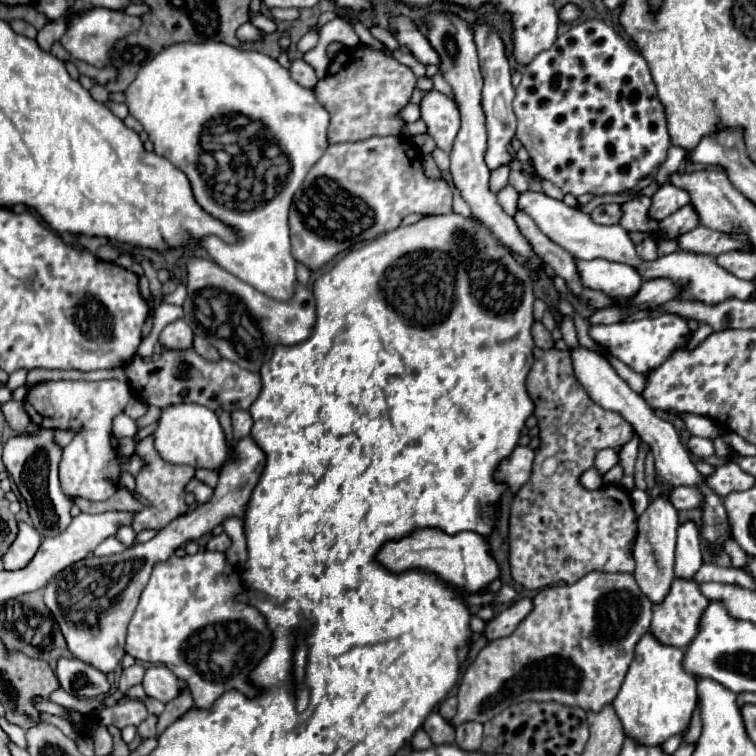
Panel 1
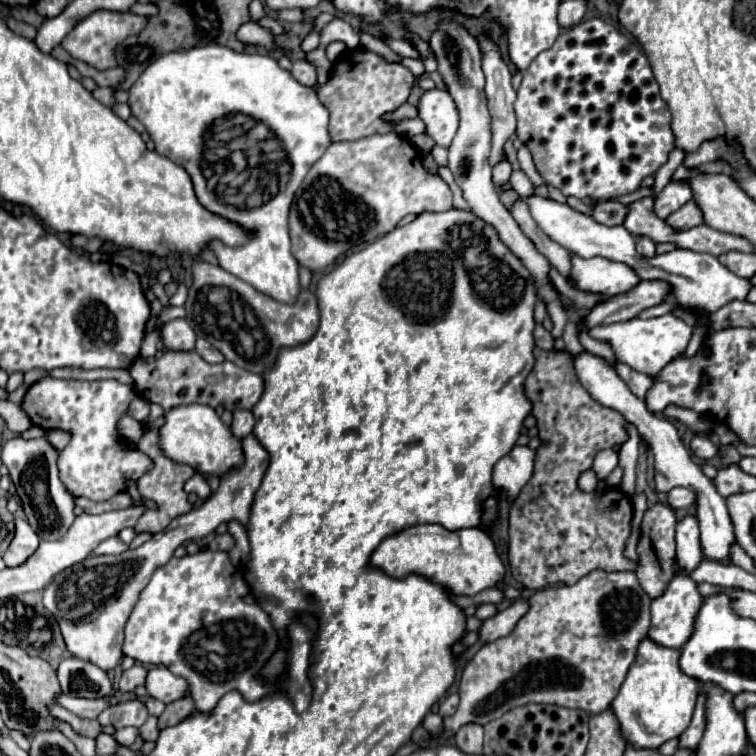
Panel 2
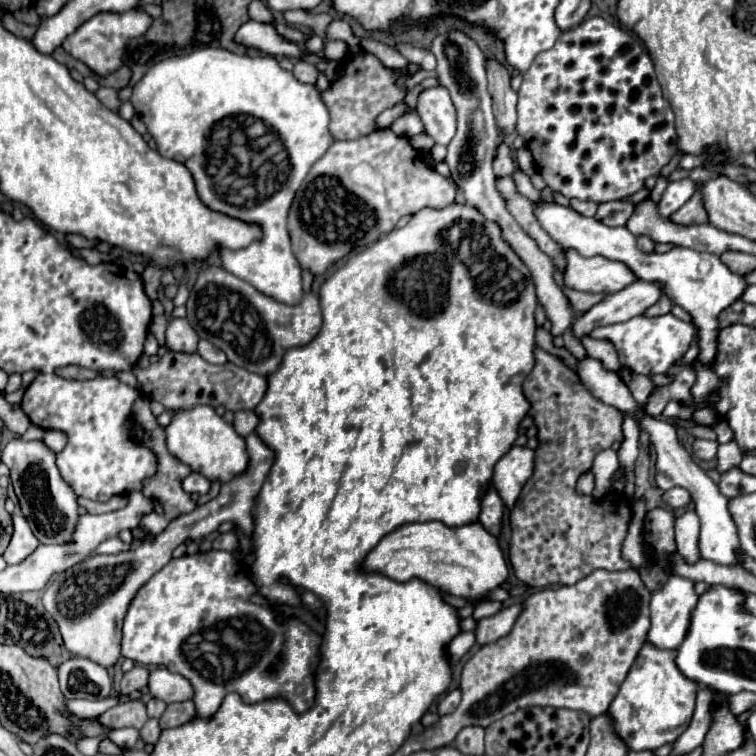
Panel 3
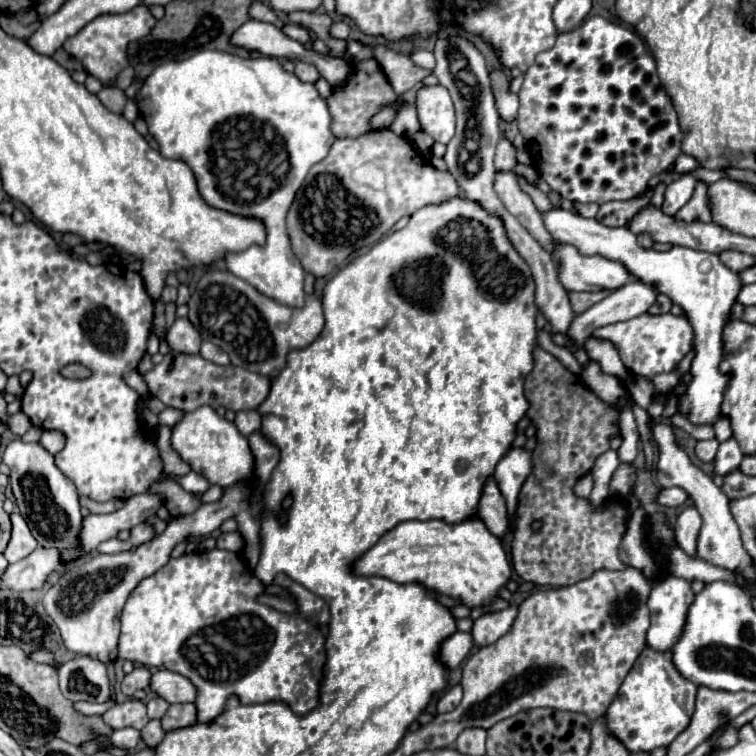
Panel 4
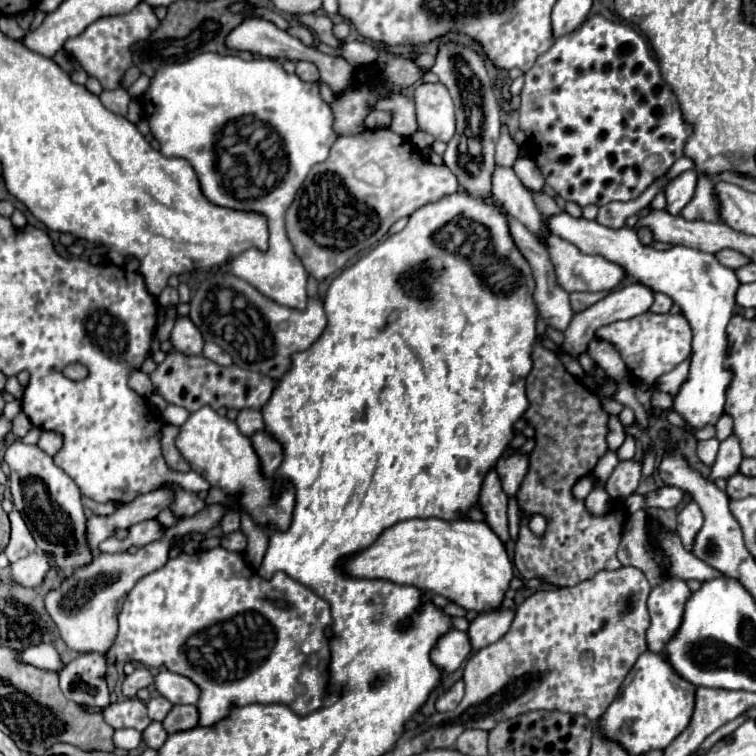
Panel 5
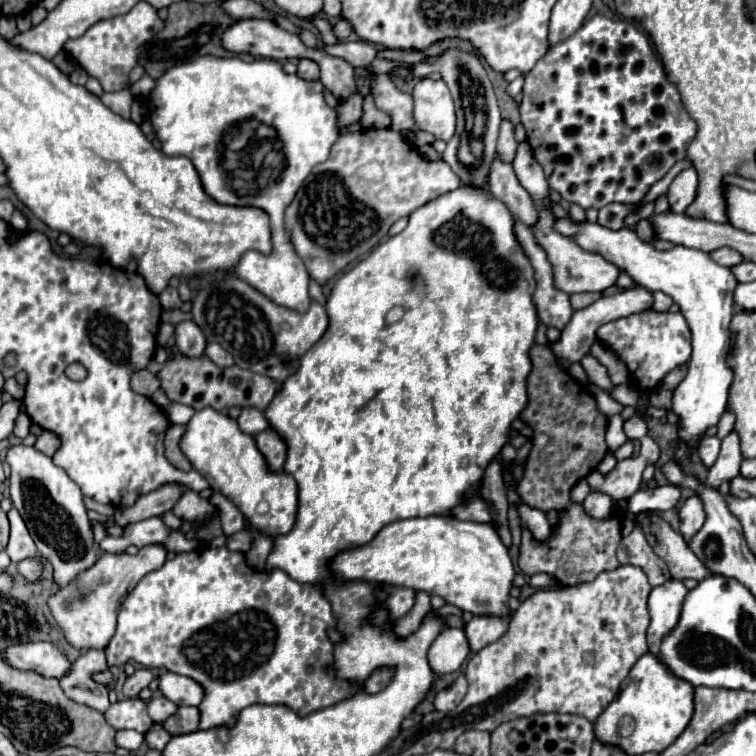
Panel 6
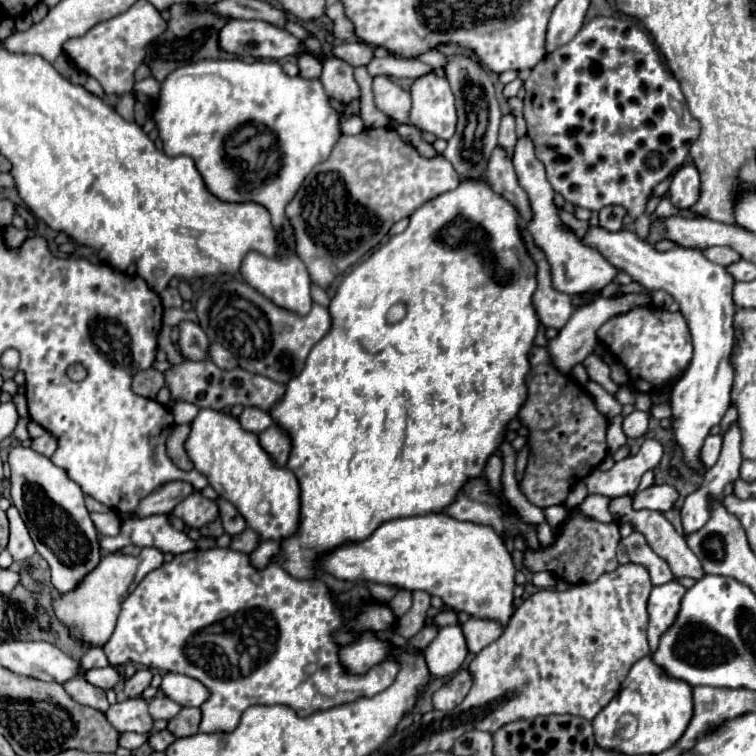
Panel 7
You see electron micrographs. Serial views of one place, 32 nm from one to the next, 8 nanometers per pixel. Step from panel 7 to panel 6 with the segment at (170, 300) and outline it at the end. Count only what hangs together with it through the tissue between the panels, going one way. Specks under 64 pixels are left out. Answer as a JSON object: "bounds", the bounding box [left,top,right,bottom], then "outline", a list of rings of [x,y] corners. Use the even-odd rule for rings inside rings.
{"bounds":[158,286,182,308],"outline":[[[168,286],[158,298],[160,298],[160,304],[162,304],[164,308],[180,308],[180,306],[182,306],[182,300],[180,300],[180,296],[178,296],[178,290],[172,288],[172,286]]]}

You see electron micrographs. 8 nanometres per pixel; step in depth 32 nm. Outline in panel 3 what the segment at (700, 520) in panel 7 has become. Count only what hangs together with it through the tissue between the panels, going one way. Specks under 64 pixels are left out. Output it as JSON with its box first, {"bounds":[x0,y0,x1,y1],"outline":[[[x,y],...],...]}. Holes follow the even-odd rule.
{"bounds":[676,440,744,562],"outline":[[[730,440],[730,442],[726,442],[726,444],[720,444],[720,446],[718,446],[718,456],[716,456],[716,460],[718,460],[716,470],[718,470],[720,474],[724,474],[724,472],[736,468],[742,458],[744,458],[744,454],[740,452],[736,440]],[[686,510],[680,518],[676,518],[676,550],[688,560],[696,562],[698,556],[698,530],[700,518],[696,510]]]}

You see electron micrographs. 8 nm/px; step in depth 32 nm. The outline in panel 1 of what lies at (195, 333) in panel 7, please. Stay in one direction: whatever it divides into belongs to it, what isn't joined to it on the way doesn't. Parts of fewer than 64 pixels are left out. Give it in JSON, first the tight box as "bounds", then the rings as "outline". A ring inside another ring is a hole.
{"bounds":[160,320,194,350],"outline":[[[174,320],[160,332],[160,342],[168,350],[188,350],[194,344],[194,332],[184,320]]]}

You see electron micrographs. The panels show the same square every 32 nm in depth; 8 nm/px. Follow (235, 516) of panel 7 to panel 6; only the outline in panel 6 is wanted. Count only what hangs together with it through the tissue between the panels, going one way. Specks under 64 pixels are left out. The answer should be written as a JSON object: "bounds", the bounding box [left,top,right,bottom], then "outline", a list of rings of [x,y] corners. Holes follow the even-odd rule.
{"bounds":[210,492,244,536],"outline":[[[214,492],[210,502],[216,504],[216,508],[220,510],[220,522],[222,522],[222,530],[226,536],[232,536],[244,528],[242,512],[228,498],[224,498],[220,492]]]}

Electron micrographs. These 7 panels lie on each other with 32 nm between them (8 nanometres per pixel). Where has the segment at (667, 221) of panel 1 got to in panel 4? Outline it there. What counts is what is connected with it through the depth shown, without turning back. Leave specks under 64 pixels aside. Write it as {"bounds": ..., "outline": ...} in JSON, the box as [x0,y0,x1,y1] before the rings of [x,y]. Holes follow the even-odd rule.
{"bounds":[676,180,712,222],"outline":[[[700,180],[696,184],[694,196],[690,198],[690,202],[676,214],[676,218],[686,220],[686,222],[712,222],[712,206],[710,206],[710,198],[708,198],[708,184],[704,180]]]}

